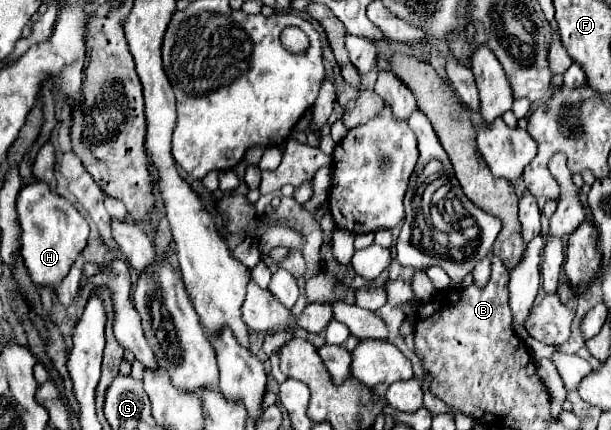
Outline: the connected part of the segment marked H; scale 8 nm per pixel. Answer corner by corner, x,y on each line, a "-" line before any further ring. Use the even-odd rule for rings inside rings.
35,180
21,188
17,196
17,214
21,226
21,258
31,282
37,288
55,288
67,276
79,252
87,244
87,222
65,198
53,194
41,180

